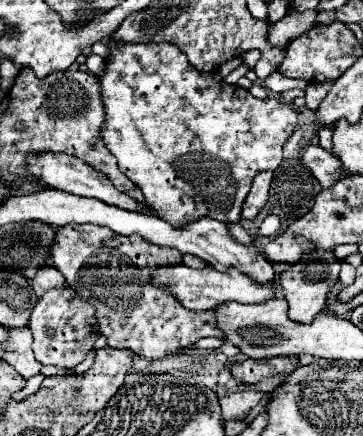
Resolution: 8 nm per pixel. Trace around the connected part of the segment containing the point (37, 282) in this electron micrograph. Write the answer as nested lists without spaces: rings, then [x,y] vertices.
[[[44,265],[44,267],[38,269],[36,277],[32,279],[32,287],[34,287],[36,297],[42,297],[46,291],[52,291],[52,289],[66,289],[68,285],[66,285],[62,273],[60,273],[56,267]]]

